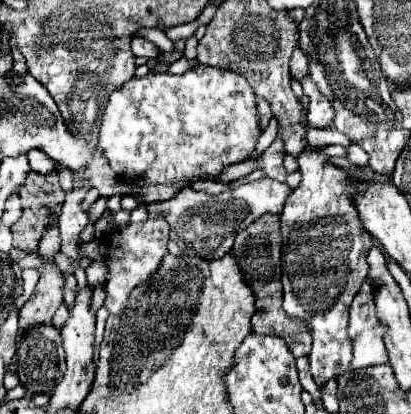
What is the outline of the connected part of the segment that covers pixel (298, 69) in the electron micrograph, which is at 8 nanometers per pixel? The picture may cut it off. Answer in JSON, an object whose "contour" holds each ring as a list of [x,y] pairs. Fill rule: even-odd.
{"contour":[[[300,48],[294,50],[290,66],[292,66],[292,68],[290,68],[290,74],[292,74],[292,78],[296,78],[296,80],[302,80],[302,78],[308,74],[308,58],[306,58],[306,54],[302,54]]]}

